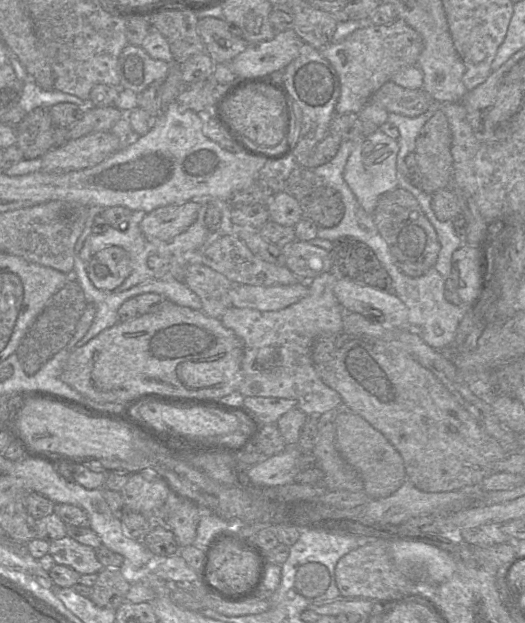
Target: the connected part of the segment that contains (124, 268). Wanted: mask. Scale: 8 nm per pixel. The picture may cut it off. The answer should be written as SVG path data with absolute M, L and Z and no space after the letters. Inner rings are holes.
M117 246L106 247L93 254L87 265L92 284L99 290L114 291L131 271L128 253Z

